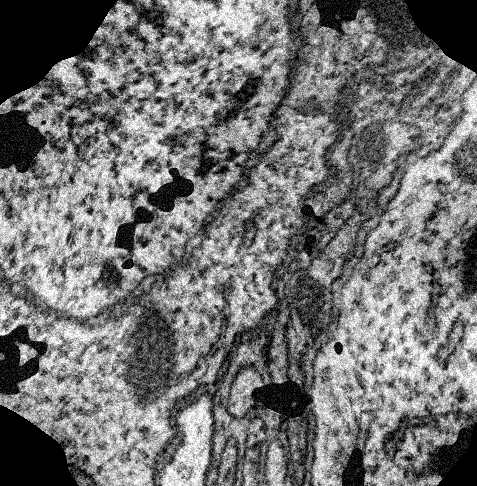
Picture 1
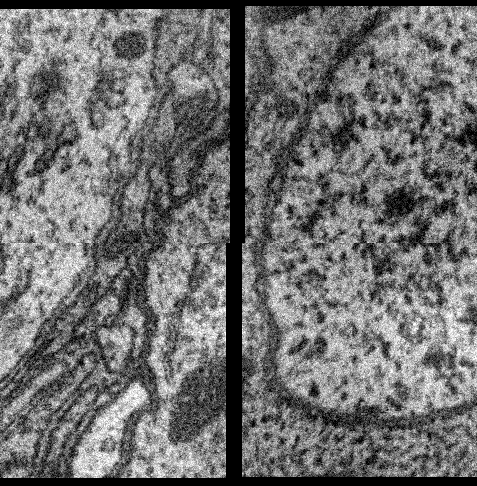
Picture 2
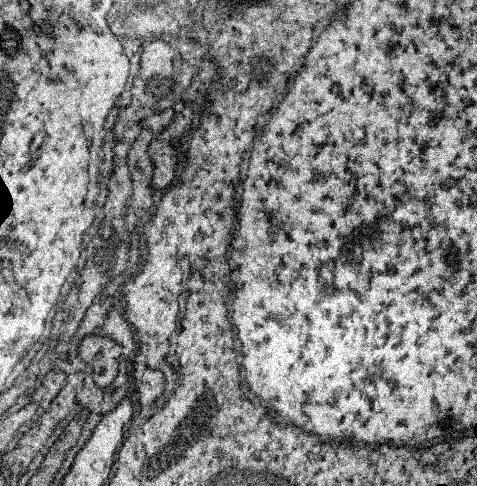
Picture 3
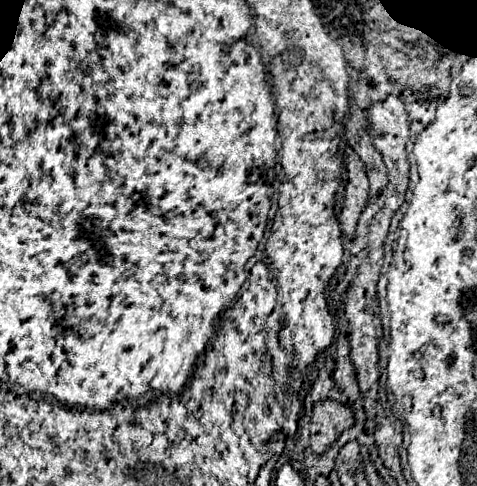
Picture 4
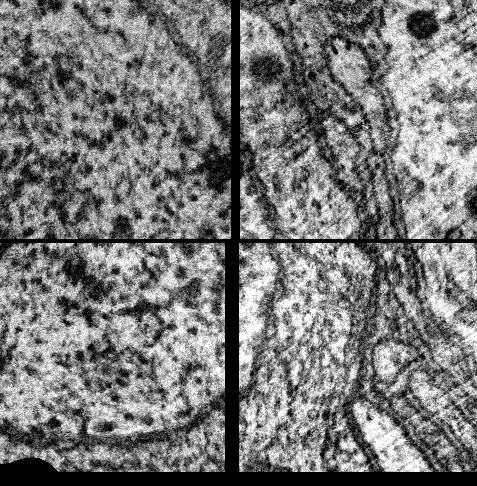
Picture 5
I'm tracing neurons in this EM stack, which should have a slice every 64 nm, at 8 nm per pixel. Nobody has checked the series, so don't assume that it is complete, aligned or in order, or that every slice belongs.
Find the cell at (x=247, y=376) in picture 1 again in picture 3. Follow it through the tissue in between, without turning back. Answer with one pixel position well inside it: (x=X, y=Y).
(x=101, y=353)

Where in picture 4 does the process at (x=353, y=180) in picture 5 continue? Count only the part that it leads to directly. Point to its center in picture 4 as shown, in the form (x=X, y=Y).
(x=356, y=198)

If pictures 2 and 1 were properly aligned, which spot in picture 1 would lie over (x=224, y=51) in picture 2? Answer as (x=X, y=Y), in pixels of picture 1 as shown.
(x=405, y=95)

